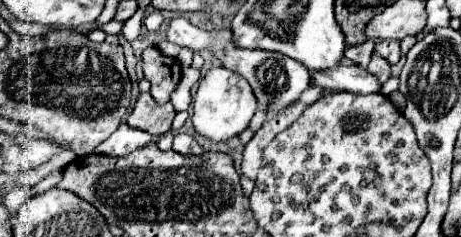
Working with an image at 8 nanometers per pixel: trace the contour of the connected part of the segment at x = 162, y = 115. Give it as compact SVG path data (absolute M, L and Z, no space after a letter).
M140 93L126 123L130 127L146 131L150 135L162 135L170 129L174 115L176 115L176 111L174 111L172 103L158 105L148 93Z

